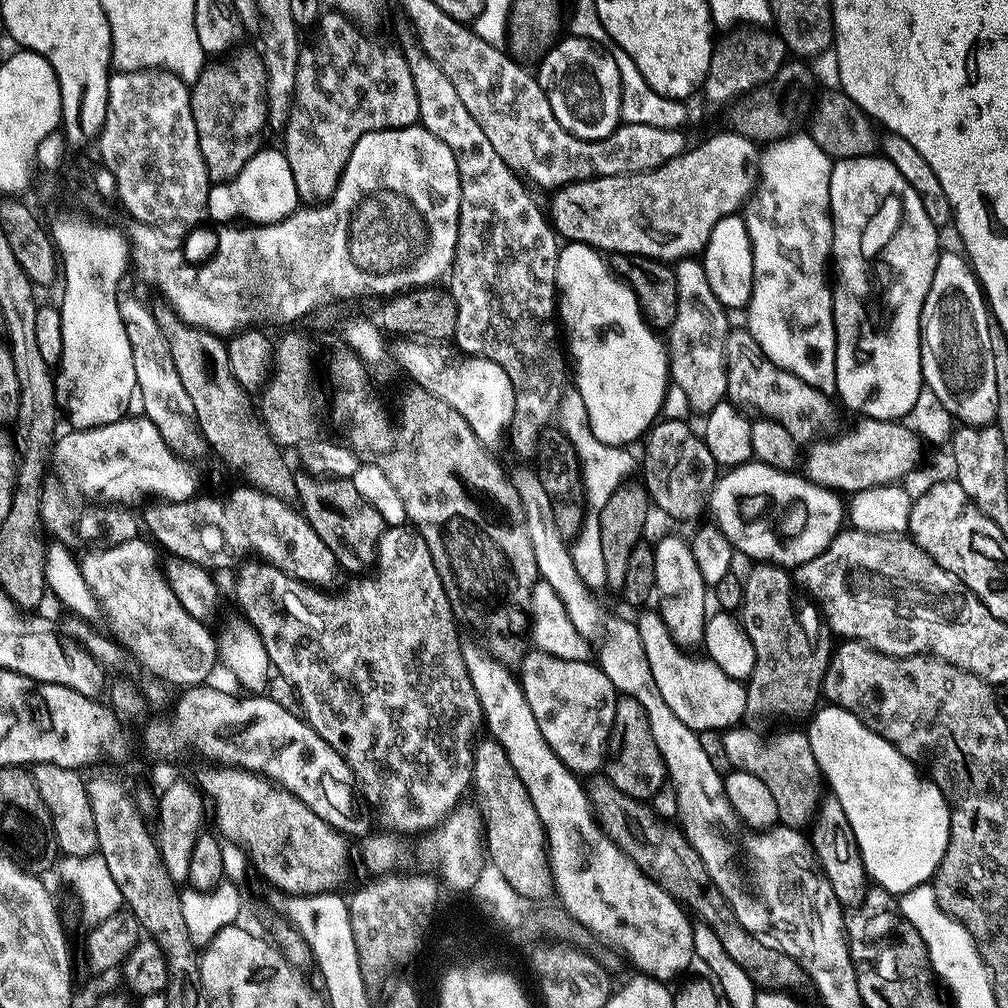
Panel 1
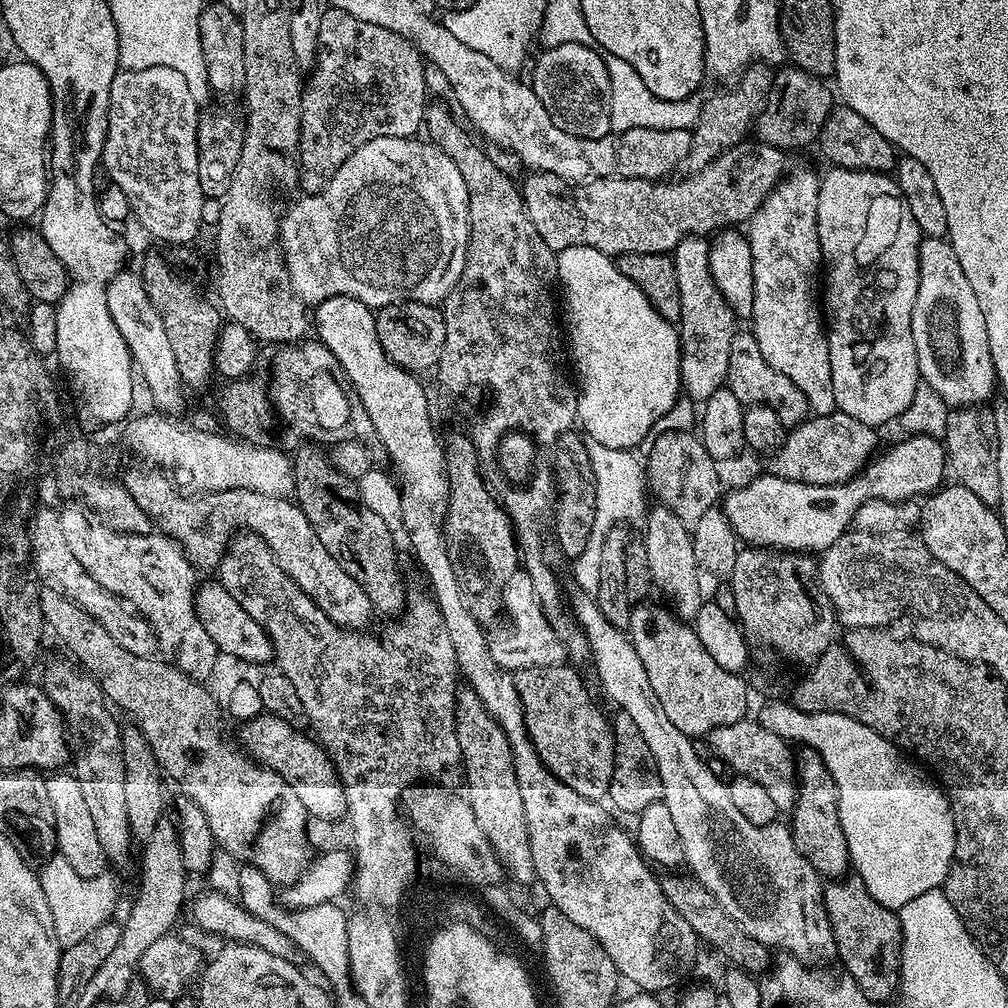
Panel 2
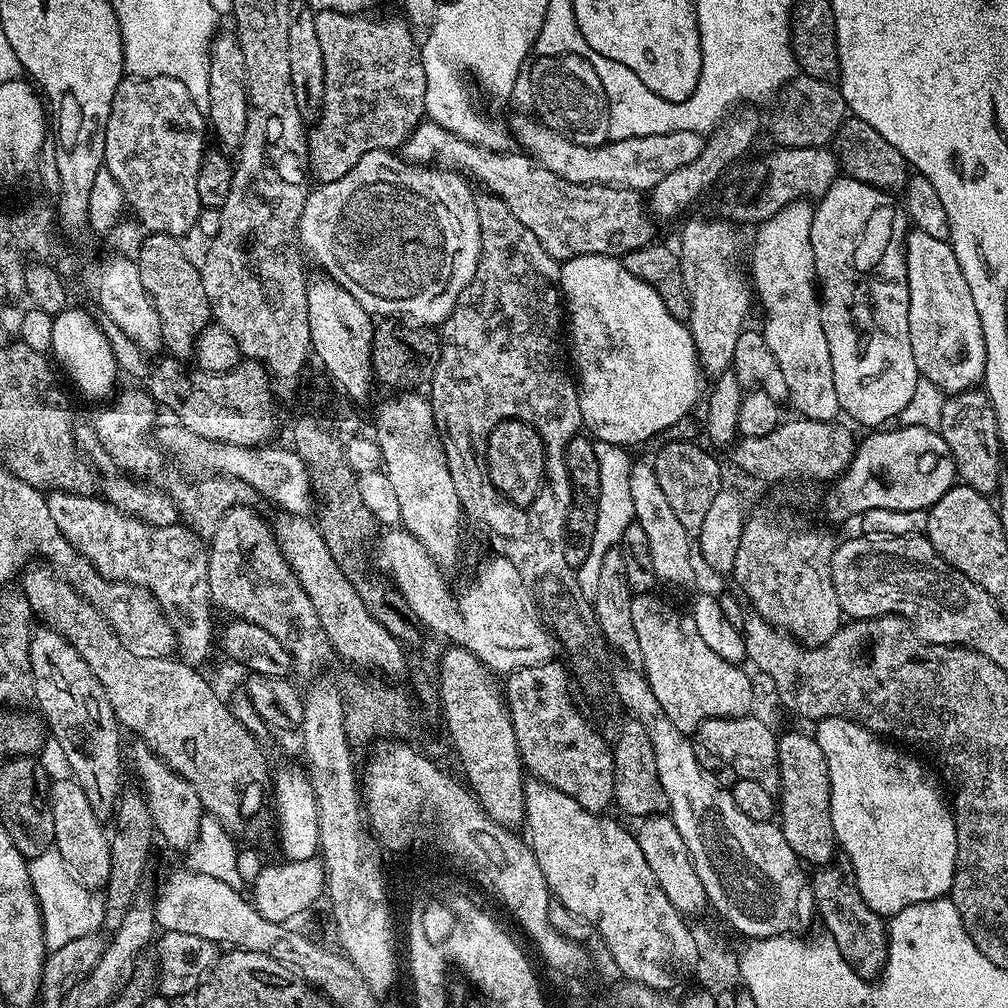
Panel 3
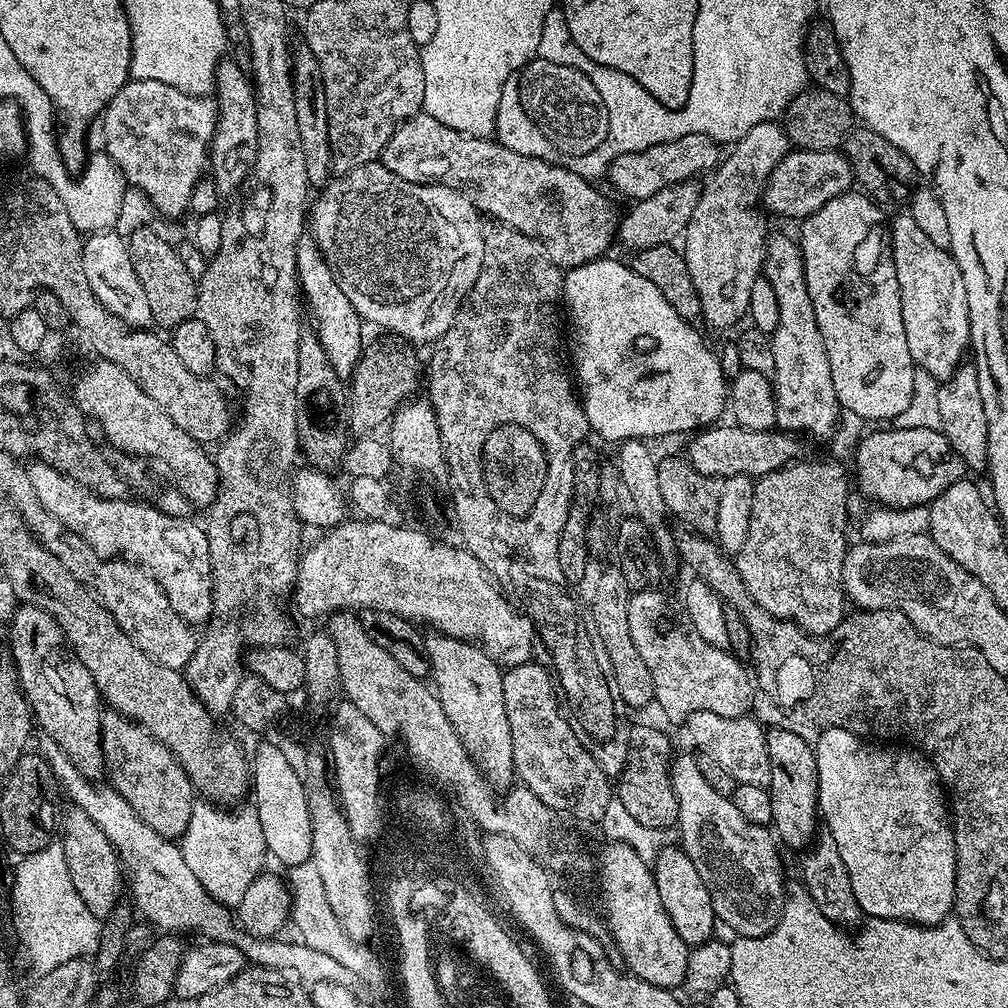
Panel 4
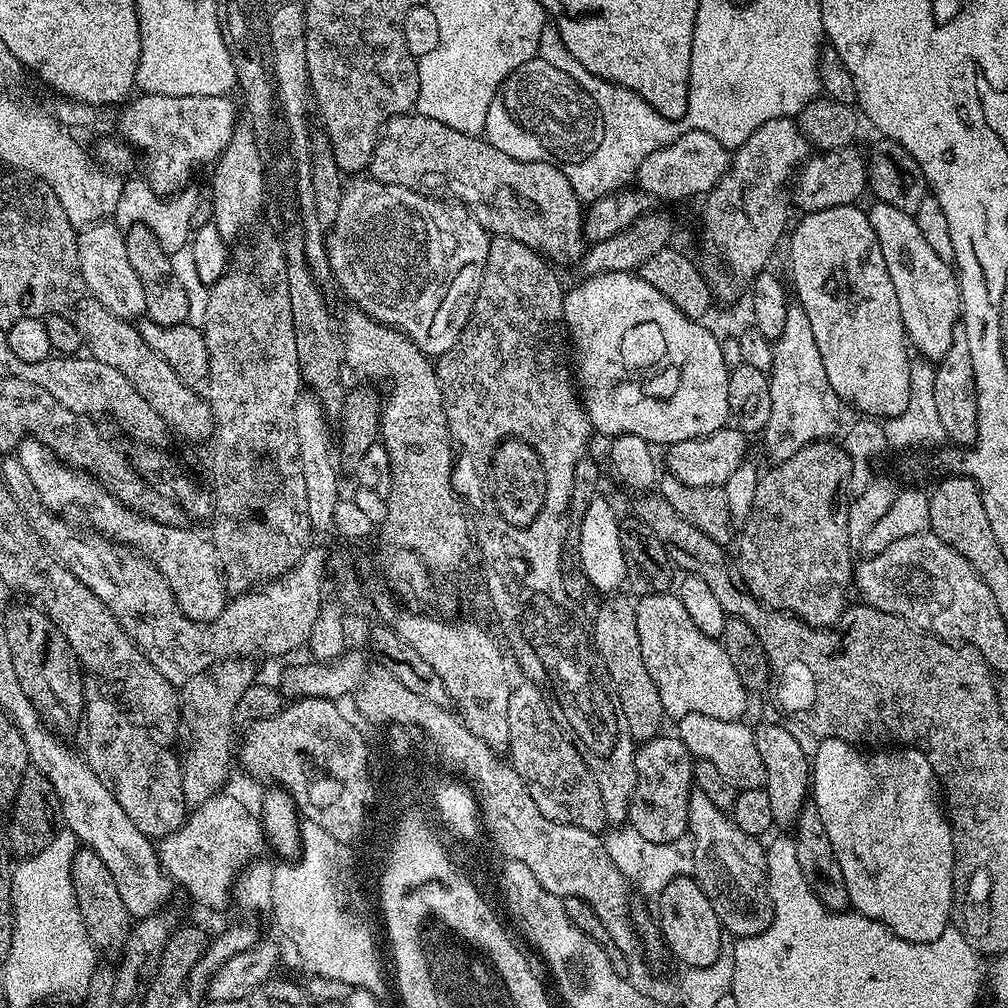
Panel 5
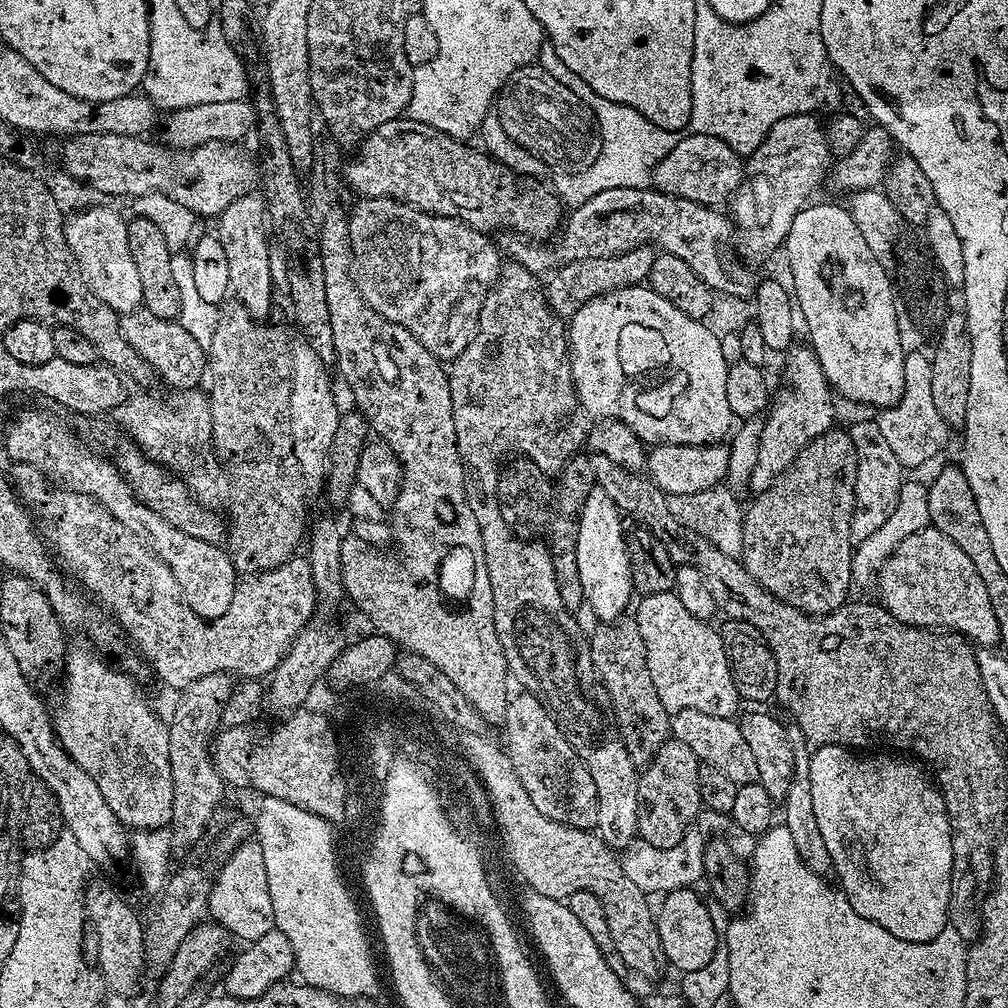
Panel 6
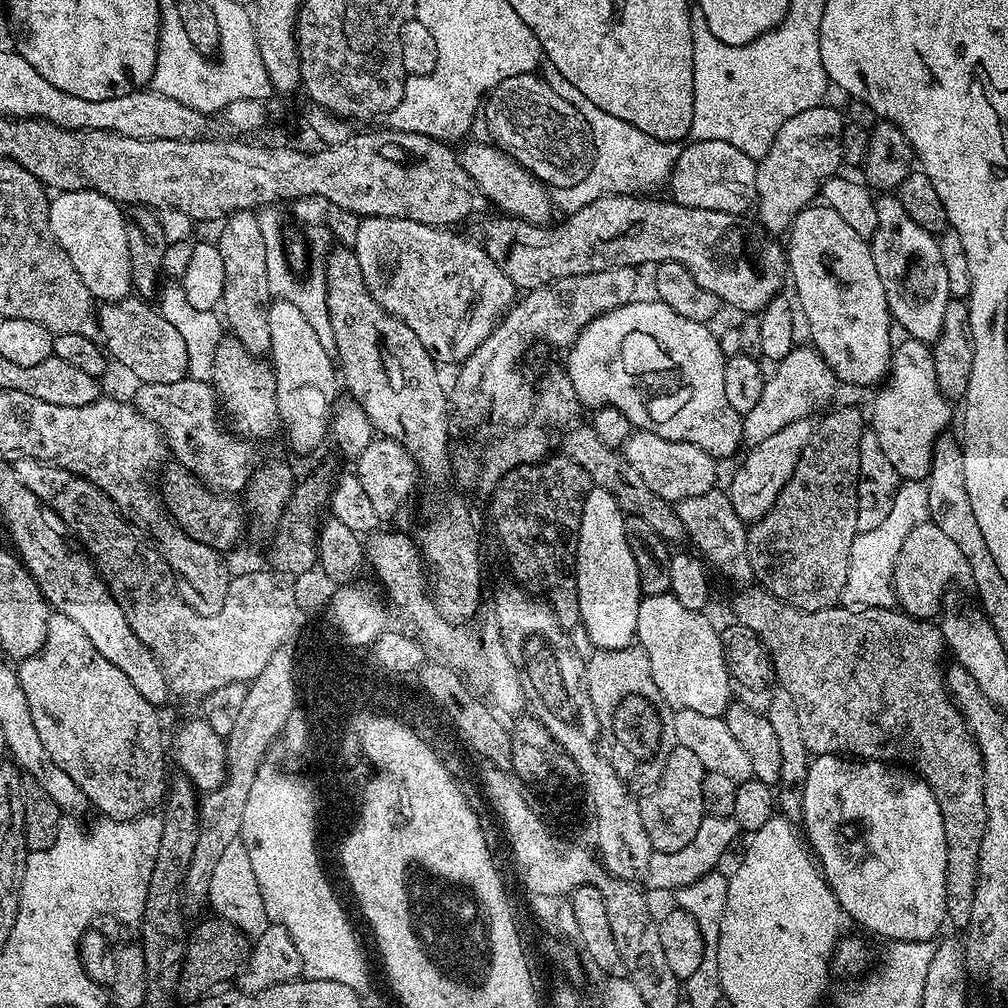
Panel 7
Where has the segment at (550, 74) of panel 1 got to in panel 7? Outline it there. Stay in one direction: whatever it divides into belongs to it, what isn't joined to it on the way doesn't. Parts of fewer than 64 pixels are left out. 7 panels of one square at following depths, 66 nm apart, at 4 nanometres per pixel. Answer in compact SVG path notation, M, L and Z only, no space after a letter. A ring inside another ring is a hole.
M531 72L511 76L488 93L482 113L489 126L490 140L501 152L511 156L546 186L551 186L553 189L574 186L576 182L582 181L586 174L590 174L594 132L588 129L587 118L566 97L559 96L546 81L539 80L538 77L539 75Z

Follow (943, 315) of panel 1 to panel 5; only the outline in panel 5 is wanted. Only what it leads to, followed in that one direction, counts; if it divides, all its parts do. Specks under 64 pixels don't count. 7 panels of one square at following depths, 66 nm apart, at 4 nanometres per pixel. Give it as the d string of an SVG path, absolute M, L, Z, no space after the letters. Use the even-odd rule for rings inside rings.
M879 202L873 203L873 208L867 209L868 223L874 226L874 236L878 238L878 246L881 248L881 257L885 259L886 268L890 272L890 279L894 282L894 294L898 294L898 308L902 314L902 326L904 327L904 334L907 343L911 345L913 349L917 348L919 355L925 360L933 362L939 362L944 355L946 350L950 350L950 342L954 338L954 330L961 323L962 320L962 281L958 275L957 269L952 264L942 262L942 258L938 258L938 253L926 243L926 238L922 238L922 230L918 230L918 222L916 221L915 215L911 212L903 212L898 210L894 206L889 204L882 204Z

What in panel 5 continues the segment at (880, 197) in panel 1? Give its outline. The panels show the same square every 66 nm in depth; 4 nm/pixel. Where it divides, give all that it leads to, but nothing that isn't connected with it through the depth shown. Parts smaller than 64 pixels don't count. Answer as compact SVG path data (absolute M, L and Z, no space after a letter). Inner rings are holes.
M847 204L807 213L803 219L797 228L795 225L791 229L787 241L792 284L796 287L795 299L806 310L806 318L810 318L814 339L822 354L822 366L826 366L826 378L830 378L834 394L838 394L841 405L848 407L849 404L865 417L887 418L902 414L912 397L911 359L898 308L898 294L894 294L894 282L890 279L885 259L881 257L874 226L868 223L867 211L856 204Z

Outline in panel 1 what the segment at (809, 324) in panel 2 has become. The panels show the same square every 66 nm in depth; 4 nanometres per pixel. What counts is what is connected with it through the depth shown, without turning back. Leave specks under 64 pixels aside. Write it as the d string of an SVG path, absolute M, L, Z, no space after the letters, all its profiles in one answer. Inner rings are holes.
M793 134L787 136L784 140L776 140L759 153L756 190L752 193L752 199L748 201L742 212L753 250L753 292L746 307L746 314L748 314L746 330L754 338L754 342L758 342L762 354L766 354L766 358L770 358L770 362L774 362L774 366L802 378L802 382L814 386L814 390L818 390L822 395L829 398L836 396L836 331L832 317L832 289L830 287L830 257L832 255L830 174L832 173L833 163L832 157L826 155L822 146L818 146L818 142L814 142L811 134Z

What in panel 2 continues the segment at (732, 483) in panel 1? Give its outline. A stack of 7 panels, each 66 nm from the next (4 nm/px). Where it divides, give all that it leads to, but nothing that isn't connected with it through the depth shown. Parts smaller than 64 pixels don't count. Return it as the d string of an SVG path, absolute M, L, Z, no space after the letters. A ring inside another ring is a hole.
M909 435L908 440L900 440L893 448L879 453L857 476L850 477L841 484L807 484L794 482L781 476L765 474L756 476L749 484L736 488L722 500L722 507L730 526L745 545L758 548L775 548L778 552L802 552L823 554L838 538L853 527L858 506L871 500L916 500L927 497L945 483L944 472L949 471L948 453L943 443L934 436Z

